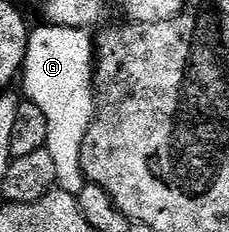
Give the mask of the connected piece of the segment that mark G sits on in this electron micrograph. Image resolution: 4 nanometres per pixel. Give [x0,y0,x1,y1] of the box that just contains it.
[21,27,96,197]

